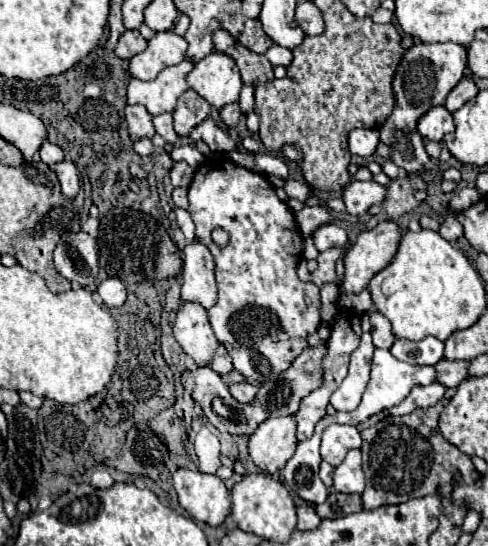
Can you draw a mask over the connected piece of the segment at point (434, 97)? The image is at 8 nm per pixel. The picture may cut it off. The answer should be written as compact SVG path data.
M417 42L403 52L403 58L393 76L393 92L397 102L391 116L385 120L379 132L381 132L381 142L391 148L391 160L409 174L421 172L429 162L423 138L417 132L419 116L423 116L433 106L441 106L445 102L445 96L463 78L465 66L467 66L467 50L465 46L453 42L441 42L441 44Z

